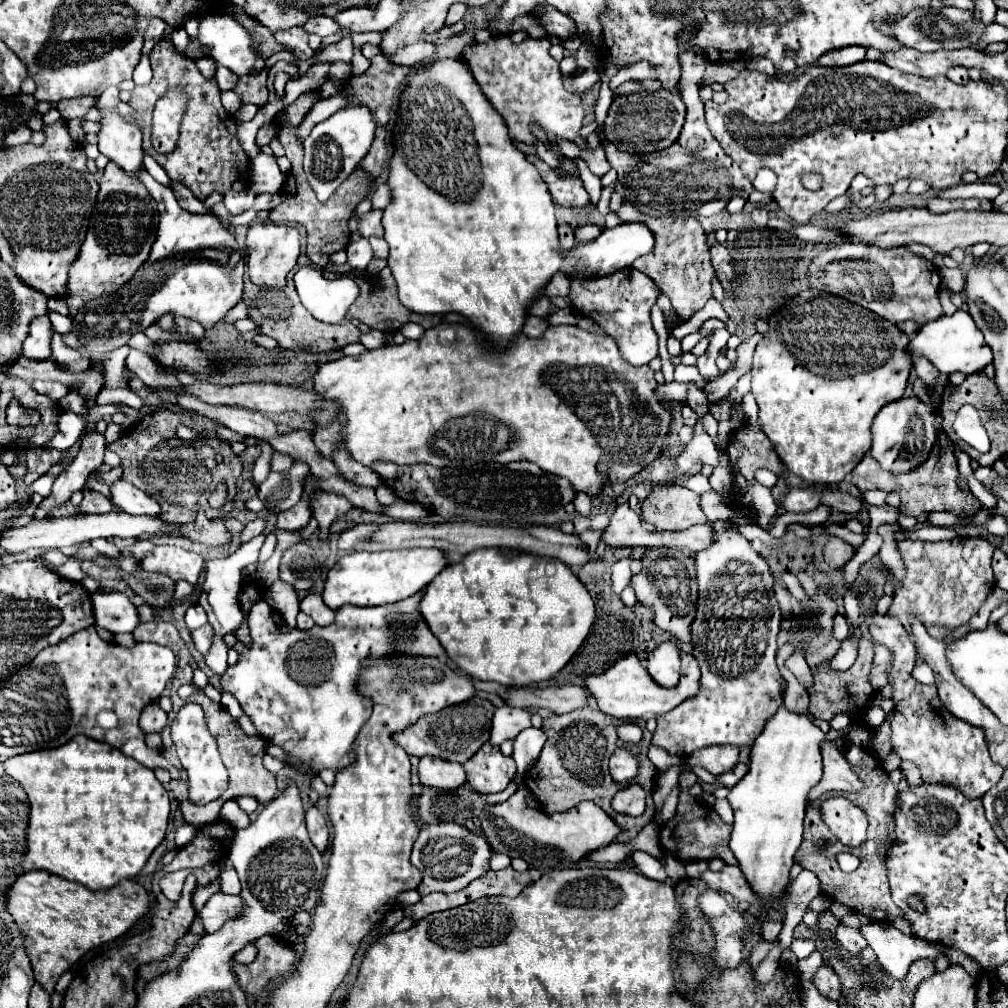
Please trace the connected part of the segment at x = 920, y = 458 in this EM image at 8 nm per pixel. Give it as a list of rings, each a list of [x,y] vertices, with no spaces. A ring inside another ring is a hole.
[[[902,397],[898,401],[884,405],[872,423],[870,455],[880,463],[880,467],[884,467],[884,471],[892,471],[894,475],[914,471],[916,467],[920,467],[920,463],[924,463],[924,459],[928,459],[936,443],[938,435],[934,421],[934,407],[922,403],[916,397]]]

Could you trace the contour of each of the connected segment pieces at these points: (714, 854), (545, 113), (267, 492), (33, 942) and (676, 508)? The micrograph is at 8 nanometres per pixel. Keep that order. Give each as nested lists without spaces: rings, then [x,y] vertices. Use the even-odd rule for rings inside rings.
[[[680,775],[678,779],[678,787],[680,787],[680,793],[678,793],[678,807],[676,807],[676,815],[664,823],[660,827],[660,847],[674,855],[678,861],[682,863],[690,863],[690,861],[710,861],[710,859],[722,859],[726,865],[738,865],[736,863],[736,857],[732,855],[730,847],[728,847],[728,839],[730,839],[730,831],[732,831],[732,825],[724,823],[720,819],[720,815],[714,811],[714,807],[708,807],[704,805],[698,797],[692,797],[688,791],[690,787],[694,785],[688,783],[692,779],[688,779],[686,775]]]
[[[494,37],[490,43],[476,43],[474,47],[464,47],[462,59],[474,73],[474,79],[480,83],[484,95],[494,105],[494,109],[504,117],[510,137],[526,143],[526,137],[532,135],[532,127],[538,125],[548,137],[548,143],[534,141],[538,159],[542,159],[552,169],[560,167],[564,153],[560,151],[558,137],[564,137],[578,145],[578,149],[586,149],[586,139],[580,137],[582,121],[584,121],[584,105],[580,93],[570,93],[564,87],[564,75],[548,55],[550,43],[546,39],[526,39],[520,45],[512,45],[508,37]]]
[[[294,463],[290,473],[270,473],[268,479],[258,487],[258,497],[266,503],[270,513],[280,513],[294,507],[302,495],[302,477],[308,473],[304,463]]]
[[[30,871],[20,875],[10,887],[6,907],[24,933],[24,947],[32,961],[36,981],[48,993],[54,993],[60,975],[84,953],[126,935],[146,915],[150,899],[146,889],[132,879],[112,889],[90,891],[80,883],[60,879],[48,871]]]
[[[654,485],[642,501],[638,515],[656,531],[682,531],[706,523],[700,507],[700,495],[678,485]]]

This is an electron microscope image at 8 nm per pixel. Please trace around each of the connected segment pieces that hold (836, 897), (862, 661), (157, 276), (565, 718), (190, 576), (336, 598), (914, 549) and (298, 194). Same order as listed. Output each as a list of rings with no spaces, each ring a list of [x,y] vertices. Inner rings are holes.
[[[866,755],[864,767],[854,767],[858,777],[864,781],[864,791],[856,795],[844,795],[848,797],[854,805],[866,811],[870,819],[870,829],[868,829],[868,839],[864,845],[856,849],[846,849],[826,827],[820,815],[820,803],[824,803],[824,797],[820,797],[816,803],[810,803],[806,809],[806,819],[804,819],[804,841],[800,849],[796,851],[796,863],[802,865],[804,869],[810,869],[816,873],[820,879],[820,891],[832,901],[838,901],[846,907],[850,907],[854,913],[860,913],[872,921],[894,921],[896,917],[904,917],[904,913],[894,905],[890,899],[890,889],[888,889],[888,873],[886,873],[886,853],[896,845],[896,829],[894,829],[894,813],[898,811],[898,789],[890,781],[888,773],[880,765],[880,761],[874,755]],[[826,839],[824,847],[820,849],[816,841]],[[842,851],[850,851],[860,859],[860,867],[854,873],[844,873],[838,867],[836,855]]]
[[[862,639],[856,663],[848,671],[834,671],[834,669],[830,669],[830,661],[822,663],[820,667],[816,667],[812,671],[812,685],[808,687],[808,695],[810,695],[810,709],[812,709],[812,715],[816,719],[832,721],[834,715],[844,713],[856,725],[858,715],[862,711],[864,713],[864,727],[868,727],[866,725],[866,713],[868,713],[868,707],[872,703],[872,697],[874,697],[874,687],[870,685],[872,657],[874,657],[874,645],[872,645],[872,641]]]
[[[144,167],[136,171],[136,177],[146,185],[160,211],[158,233],[150,257],[136,271],[130,283],[112,295],[102,295],[100,299],[90,301],[86,309],[76,315],[74,327],[80,325],[80,319],[90,319],[86,315],[94,315],[94,325],[84,325],[86,329],[74,329],[72,333],[64,335],[64,343],[70,347],[100,347],[100,353],[108,353],[116,347],[126,345],[132,333],[150,327],[164,313],[194,319],[208,329],[216,325],[242,299],[244,255],[234,235],[212,213],[194,215],[180,209],[174,193],[168,187],[160,185]]]
[[[586,707],[580,711],[572,711],[566,715],[550,715],[542,721],[542,729],[548,735],[544,749],[538,757],[538,761],[528,769],[528,775],[524,777],[524,783],[528,779],[528,789],[544,807],[546,813],[560,813],[570,811],[582,801],[592,801],[598,807],[602,807],[614,823],[620,823],[620,835],[616,837],[616,843],[628,843],[632,841],[646,823],[652,821],[654,809],[650,809],[642,817],[626,817],[626,815],[614,815],[614,809],[610,809],[612,801],[612,779],[608,773],[608,759],[616,747],[634,747],[636,755],[644,749],[644,755],[648,751],[648,739],[642,739],[638,745],[630,745],[620,739],[616,729],[622,721],[612,719],[610,715],[604,715],[596,707]]]
[[[156,547],[152,551],[152,565],[172,579],[186,579],[192,585],[198,583],[198,577],[204,571],[204,559],[198,553],[180,547]]]
[[[402,549],[402,551],[354,551],[340,557],[340,561],[328,571],[322,599],[328,609],[338,609],[346,603],[358,607],[376,607],[386,603],[402,601],[418,591],[422,591],[434,575],[438,575],[448,565],[440,549]]]
[[[970,537],[940,543],[902,539],[898,549],[906,565],[906,577],[894,591],[894,601],[888,615],[900,619],[910,637],[910,615],[914,615],[920,619],[920,623],[924,623],[934,639],[956,641],[956,629],[966,625],[980,611],[990,591],[994,589],[990,559],[996,545],[986,539]]]
[[[280,111],[276,115],[276,123],[278,123],[278,139],[280,139],[282,147],[286,149],[286,157],[292,163],[292,169],[286,177],[286,183],[284,183],[282,191],[280,191],[282,203],[270,211],[270,221],[272,223],[298,223],[298,225],[304,225],[306,227],[306,255],[308,255],[308,259],[312,261],[312,265],[326,267],[326,265],[332,263],[330,255],[334,251],[344,249],[350,243],[348,219],[352,217],[356,205],[370,193],[372,177],[362,167],[358,167],[358,171],[354,171],[340,185],[340,189],[334,191],[334,195],[326,203],[320,203],[316,199],[316,193],[312,191],[312,187],[308,187],[304,169],[302,169],[304,147],[302,147],[302,141],[298,141],[298,125],[296,127],[290,125],[290,121],[286,117],[286,111]]]

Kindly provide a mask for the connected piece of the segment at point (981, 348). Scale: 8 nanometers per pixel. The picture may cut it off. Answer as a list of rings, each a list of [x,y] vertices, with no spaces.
[[[958,309],[954,315],[942,315],[940,319],[924,323],[910,339],[908,355],[910,357],[926,357],[946,377],[950,377],[956,371],[970,375],[970,373],[982,371],[984,365],[992,363],[990,347],[984,343],[984,337],[976,329],[968,311],[962,311],[962,309]]]

